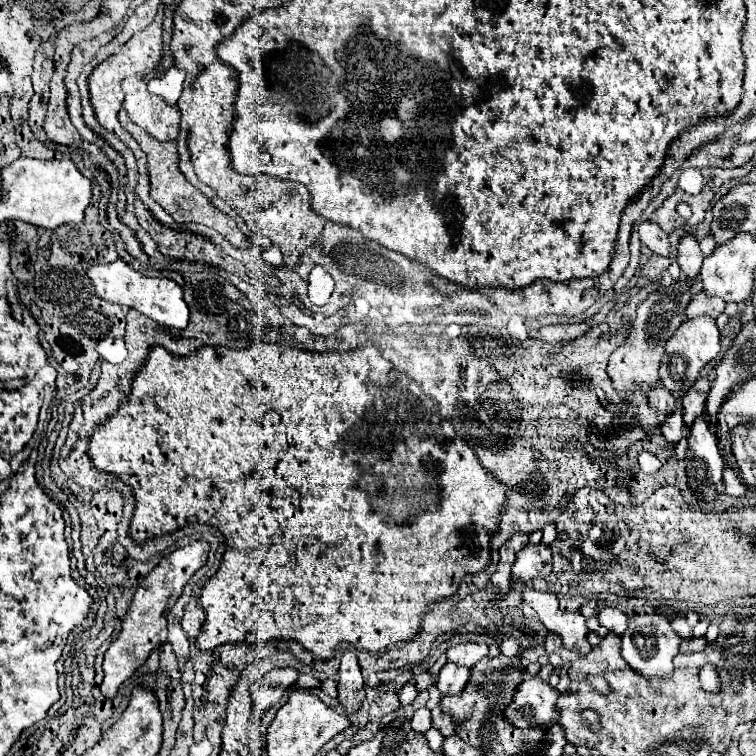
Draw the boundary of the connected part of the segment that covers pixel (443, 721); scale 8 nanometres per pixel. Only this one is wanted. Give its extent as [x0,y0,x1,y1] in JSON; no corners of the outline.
[432,706,456,736]

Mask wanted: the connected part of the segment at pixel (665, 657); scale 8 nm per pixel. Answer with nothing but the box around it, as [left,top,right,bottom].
[622,614,680,678]

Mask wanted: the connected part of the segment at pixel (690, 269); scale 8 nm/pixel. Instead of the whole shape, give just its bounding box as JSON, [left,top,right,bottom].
[678,234,702,284]

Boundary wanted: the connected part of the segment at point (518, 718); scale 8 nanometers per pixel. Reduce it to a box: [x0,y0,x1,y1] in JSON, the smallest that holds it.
[506,676,562,728]

